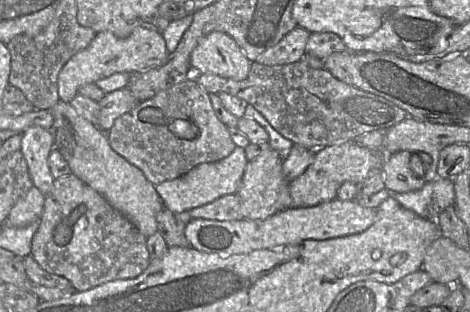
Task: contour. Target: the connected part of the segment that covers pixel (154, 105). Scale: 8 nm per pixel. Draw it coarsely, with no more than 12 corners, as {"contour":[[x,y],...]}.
{"contour":[[193,77],[107,139],[154,185],[237,147]]}

